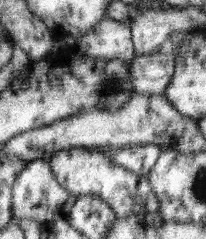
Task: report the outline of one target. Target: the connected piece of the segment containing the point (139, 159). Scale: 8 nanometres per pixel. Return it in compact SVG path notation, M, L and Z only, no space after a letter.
M155 144L126 145L123 147L88 147L90 152L105 154L112 164L123 166L136 174L147 174L156 164L161 153L161 146Z

